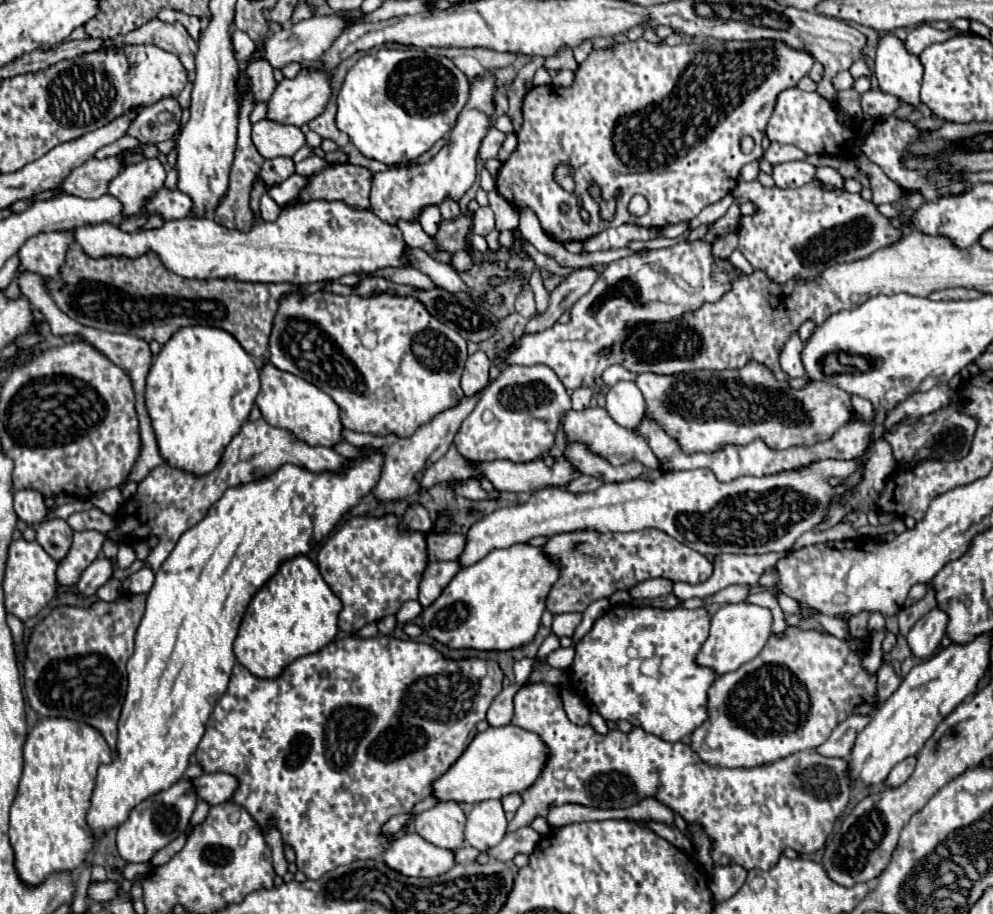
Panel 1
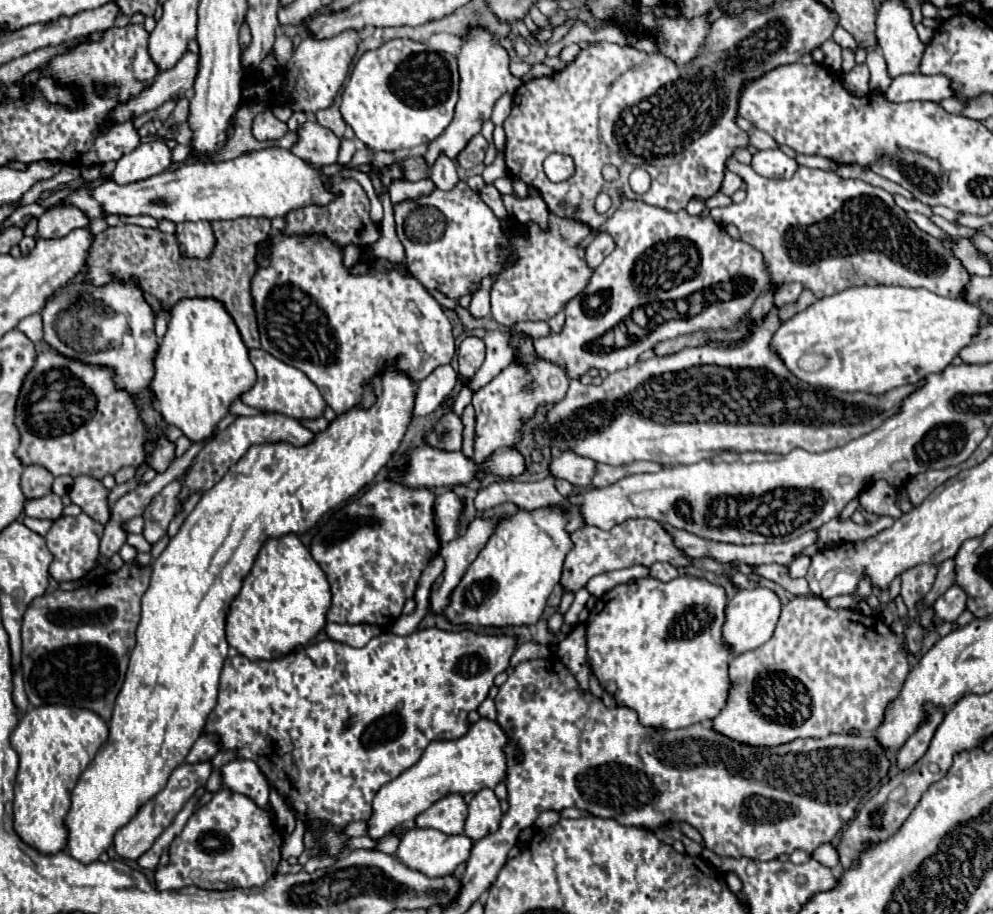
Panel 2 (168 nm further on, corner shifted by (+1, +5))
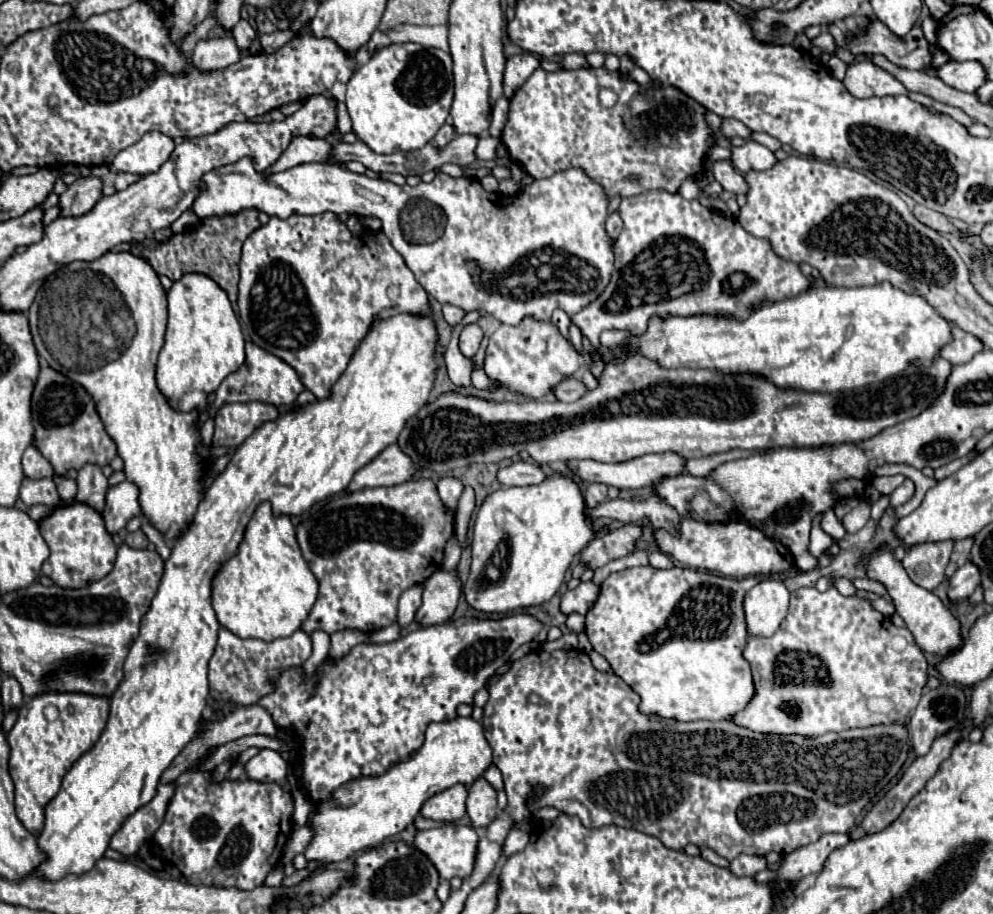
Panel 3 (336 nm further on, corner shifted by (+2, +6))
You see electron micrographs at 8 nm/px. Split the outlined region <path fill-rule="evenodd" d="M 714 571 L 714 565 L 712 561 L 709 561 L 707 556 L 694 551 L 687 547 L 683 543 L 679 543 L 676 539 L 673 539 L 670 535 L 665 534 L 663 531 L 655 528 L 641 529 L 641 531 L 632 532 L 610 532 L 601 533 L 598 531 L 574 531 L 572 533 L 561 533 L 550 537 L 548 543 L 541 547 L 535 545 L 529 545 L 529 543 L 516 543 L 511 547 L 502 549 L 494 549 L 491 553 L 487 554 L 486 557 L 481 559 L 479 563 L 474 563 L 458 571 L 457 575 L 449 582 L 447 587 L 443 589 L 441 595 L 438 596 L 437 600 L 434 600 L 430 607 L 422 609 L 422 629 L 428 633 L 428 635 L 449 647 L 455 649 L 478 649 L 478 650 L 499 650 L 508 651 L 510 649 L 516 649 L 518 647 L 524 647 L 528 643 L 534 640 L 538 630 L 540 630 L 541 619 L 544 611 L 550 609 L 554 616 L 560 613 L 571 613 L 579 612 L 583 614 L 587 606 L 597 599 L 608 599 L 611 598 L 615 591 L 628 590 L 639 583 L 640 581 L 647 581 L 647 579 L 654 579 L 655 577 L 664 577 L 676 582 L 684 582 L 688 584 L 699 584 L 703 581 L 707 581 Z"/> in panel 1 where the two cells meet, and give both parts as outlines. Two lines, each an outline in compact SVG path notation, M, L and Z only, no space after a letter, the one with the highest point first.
M655 528L604 534L589 530L561 533L550 537L542 547L560 566L559 578L546 600L546 609L550 609L554 616L571 612L583 614L593 601L611 598L615 591L631 589L635 583L647 579L664 577L673 584L678 581L699 584L707 581L714 571L707 556Z
M516 543L511 547L494 549L479 563L458 571L437 600L422 609L422 629L432 639L455 649L508 651L524 647L534 640L540 630L546 600L559 575L558 561L547 555L542 546Z

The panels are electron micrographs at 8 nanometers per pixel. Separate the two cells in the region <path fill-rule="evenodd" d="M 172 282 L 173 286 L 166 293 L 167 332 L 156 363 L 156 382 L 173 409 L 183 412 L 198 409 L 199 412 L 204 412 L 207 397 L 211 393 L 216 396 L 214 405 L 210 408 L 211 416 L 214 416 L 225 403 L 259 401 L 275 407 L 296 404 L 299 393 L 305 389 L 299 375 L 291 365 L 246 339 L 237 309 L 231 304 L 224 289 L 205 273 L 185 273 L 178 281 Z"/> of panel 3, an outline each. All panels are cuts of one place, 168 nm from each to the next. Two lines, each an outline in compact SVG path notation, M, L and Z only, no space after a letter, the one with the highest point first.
M185 273L178 281L172 282L173 286L166 293L167 332L165 332L165 342L156 363L156 382L173 409L183 412L198 409L199 412L204 412L207 397L217 390L224 377L234 373L240 365L243 365L246 337L240 325L237 309L231 304L227 292L221 289L211 277L205 273Z
M248 339L244 344L244 352L243 365L240 365L239 369L235 370L234 373L224 377L217 390L214 391L216 398L214 405L210 408L210 415L214 416L219 407L225 405L225 403L259 401L261 403L270 403L275 407L296 404L297 397L301 391L304 391L305 386L301 383L295 369Z

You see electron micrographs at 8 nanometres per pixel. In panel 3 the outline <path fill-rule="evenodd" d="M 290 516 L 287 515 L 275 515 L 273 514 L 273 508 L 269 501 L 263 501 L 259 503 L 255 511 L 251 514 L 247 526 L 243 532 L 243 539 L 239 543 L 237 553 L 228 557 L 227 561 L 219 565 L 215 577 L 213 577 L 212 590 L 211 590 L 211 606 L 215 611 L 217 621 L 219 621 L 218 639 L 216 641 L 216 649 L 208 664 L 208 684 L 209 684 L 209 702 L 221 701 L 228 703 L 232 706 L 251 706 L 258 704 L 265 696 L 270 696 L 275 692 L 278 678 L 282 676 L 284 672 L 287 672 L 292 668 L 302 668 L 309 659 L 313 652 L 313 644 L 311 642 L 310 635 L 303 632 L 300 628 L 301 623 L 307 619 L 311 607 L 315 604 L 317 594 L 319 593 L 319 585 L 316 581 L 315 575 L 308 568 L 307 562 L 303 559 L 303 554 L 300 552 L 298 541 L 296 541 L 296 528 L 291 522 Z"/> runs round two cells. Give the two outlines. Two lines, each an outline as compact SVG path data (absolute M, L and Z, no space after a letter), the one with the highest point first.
M269 501L251 514L237 553L219 565L213 577L211 606L220 626L242 639L273 641L299 630L315 604L319 585L296 541L290 516L275 515Z
M219 626L216 649L208 664L209 702L221 701L232 706L251 706L258 704L265 696L275 692L278 678L284 672L292 668L302 668L313 652L313 644L310 635L301 628L288 637L282 637L273 641L260 641L259 639L242 639L231 630Z

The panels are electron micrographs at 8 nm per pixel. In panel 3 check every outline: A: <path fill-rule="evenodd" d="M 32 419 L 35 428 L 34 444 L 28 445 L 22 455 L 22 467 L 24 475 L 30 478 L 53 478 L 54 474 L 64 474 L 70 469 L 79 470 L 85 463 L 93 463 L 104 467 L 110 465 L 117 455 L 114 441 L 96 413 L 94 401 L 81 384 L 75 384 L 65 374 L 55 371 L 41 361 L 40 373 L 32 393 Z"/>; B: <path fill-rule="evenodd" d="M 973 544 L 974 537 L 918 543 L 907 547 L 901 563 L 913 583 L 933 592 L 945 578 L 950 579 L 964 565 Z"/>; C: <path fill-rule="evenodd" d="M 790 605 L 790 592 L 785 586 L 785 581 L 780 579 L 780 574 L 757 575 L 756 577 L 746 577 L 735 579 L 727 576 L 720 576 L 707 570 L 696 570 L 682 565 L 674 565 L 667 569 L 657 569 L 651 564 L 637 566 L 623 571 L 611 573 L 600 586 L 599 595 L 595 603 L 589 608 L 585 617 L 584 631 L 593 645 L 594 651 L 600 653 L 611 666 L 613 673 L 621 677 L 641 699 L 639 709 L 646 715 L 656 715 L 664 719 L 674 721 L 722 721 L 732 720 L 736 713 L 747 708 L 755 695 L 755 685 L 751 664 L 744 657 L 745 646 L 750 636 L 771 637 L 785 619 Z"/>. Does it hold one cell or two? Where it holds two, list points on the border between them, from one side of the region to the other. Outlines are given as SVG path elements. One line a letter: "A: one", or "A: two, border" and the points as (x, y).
A: two, border (34, 444), (46, 458), (54, 473)
B: two, border (955, 541), (945, 568), (946, 577)
C: two, border (780, 579), (776, 577), (760, 579), (744, 595), (743, 610), (746, 628), (750, 635)

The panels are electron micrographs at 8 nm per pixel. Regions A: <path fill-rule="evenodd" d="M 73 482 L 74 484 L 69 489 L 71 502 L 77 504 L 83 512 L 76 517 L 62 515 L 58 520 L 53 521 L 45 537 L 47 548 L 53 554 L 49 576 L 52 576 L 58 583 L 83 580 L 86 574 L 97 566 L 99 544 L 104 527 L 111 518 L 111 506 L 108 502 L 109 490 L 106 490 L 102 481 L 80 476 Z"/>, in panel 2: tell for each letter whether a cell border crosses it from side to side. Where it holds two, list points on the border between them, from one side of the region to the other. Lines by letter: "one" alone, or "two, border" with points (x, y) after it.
A: two, border (83, 510), (93, 518), (103, 527)

